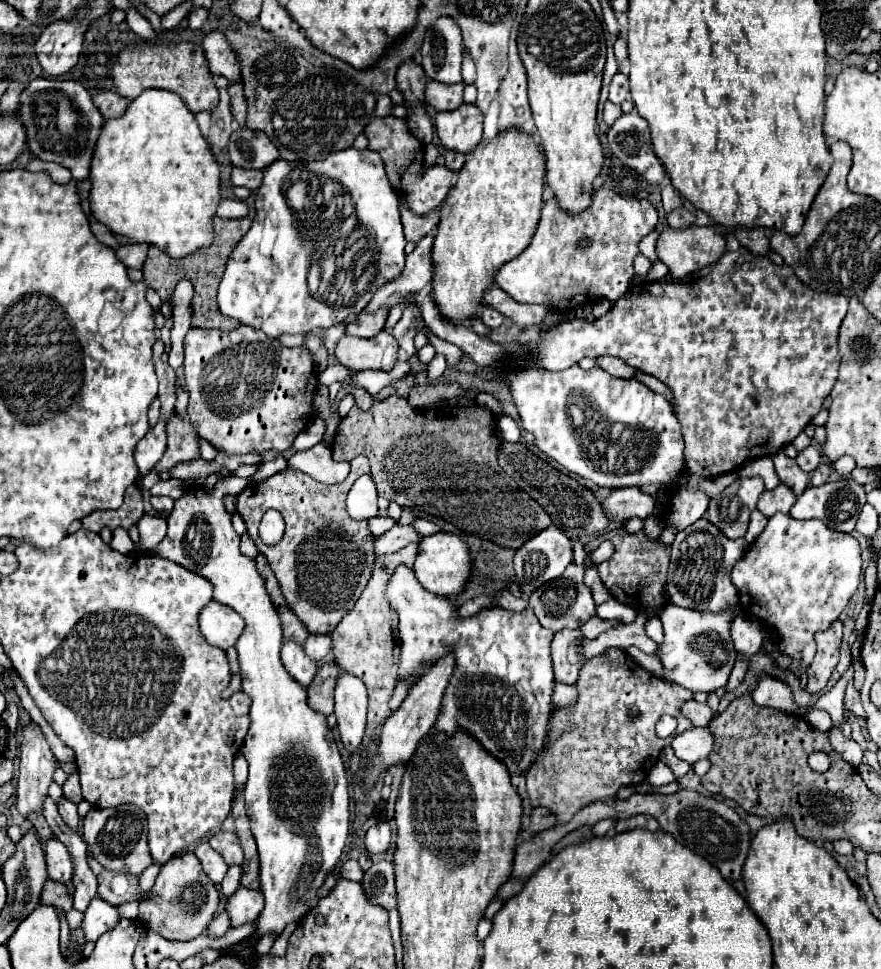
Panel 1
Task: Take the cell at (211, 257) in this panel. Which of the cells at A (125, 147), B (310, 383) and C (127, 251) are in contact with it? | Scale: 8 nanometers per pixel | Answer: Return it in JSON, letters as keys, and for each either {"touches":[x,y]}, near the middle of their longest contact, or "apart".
{"A":{"touches":[188,254]},"B":{"touches":[216,328]},"C":{"touches":[145,257]}}

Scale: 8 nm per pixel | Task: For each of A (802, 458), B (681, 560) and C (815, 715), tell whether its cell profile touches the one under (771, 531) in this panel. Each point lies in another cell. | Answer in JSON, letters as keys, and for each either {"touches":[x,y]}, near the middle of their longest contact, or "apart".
{"A":"apart","B":{"touches":[730,571]},"C":"apart"}

